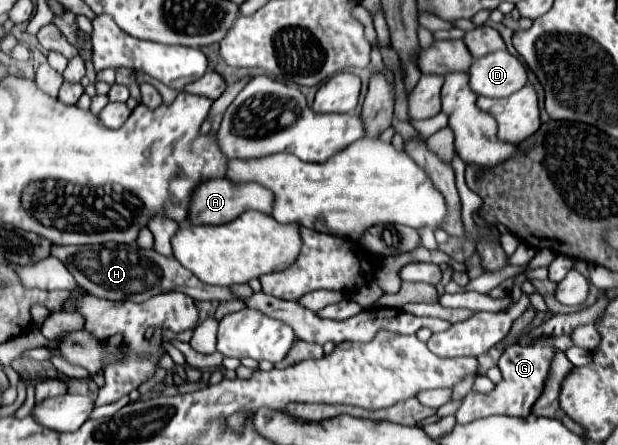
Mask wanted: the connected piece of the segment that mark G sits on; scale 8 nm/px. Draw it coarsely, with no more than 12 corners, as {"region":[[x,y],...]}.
{"region":[[569,335],[531,347],[509,345],[503,381],[487,393],[471,391],[457,423],[491,415],[527,417],[543,391],[555,349]]}

